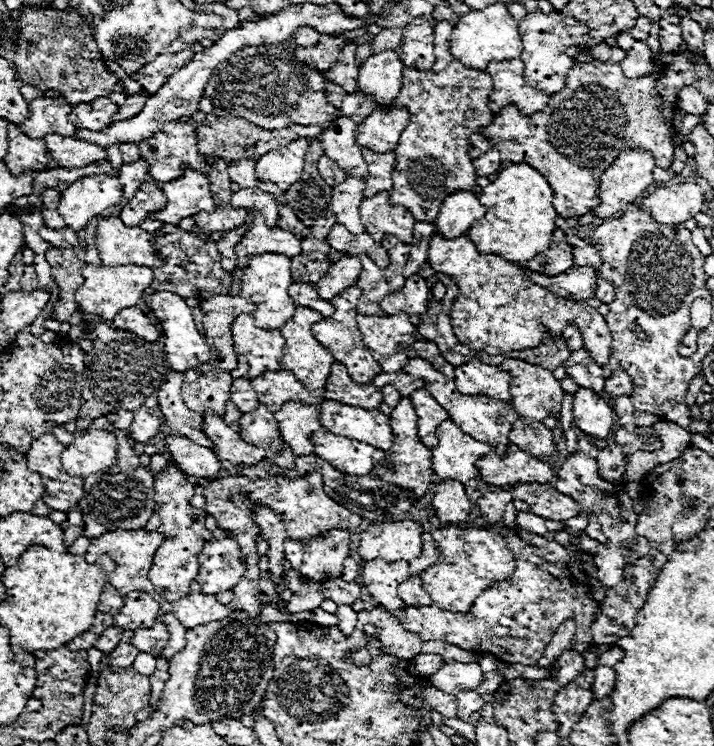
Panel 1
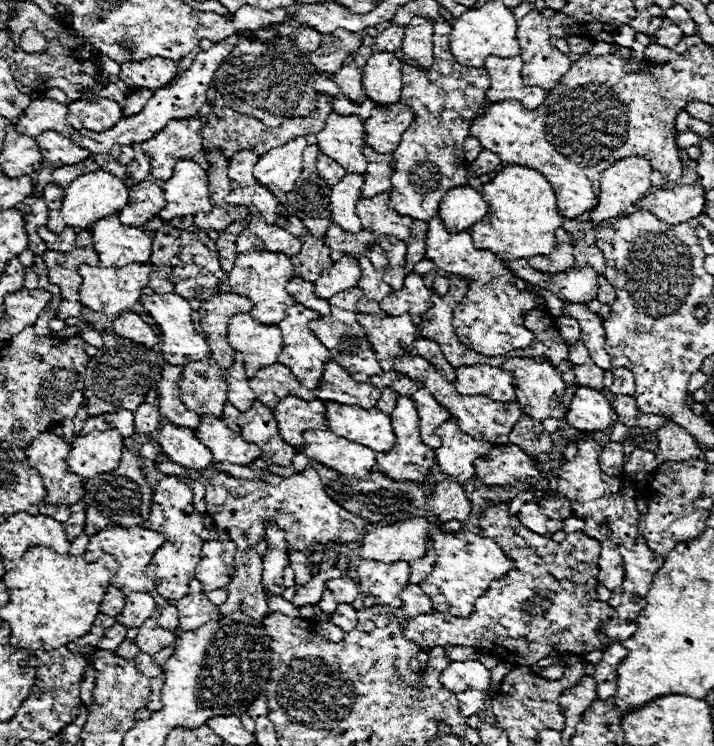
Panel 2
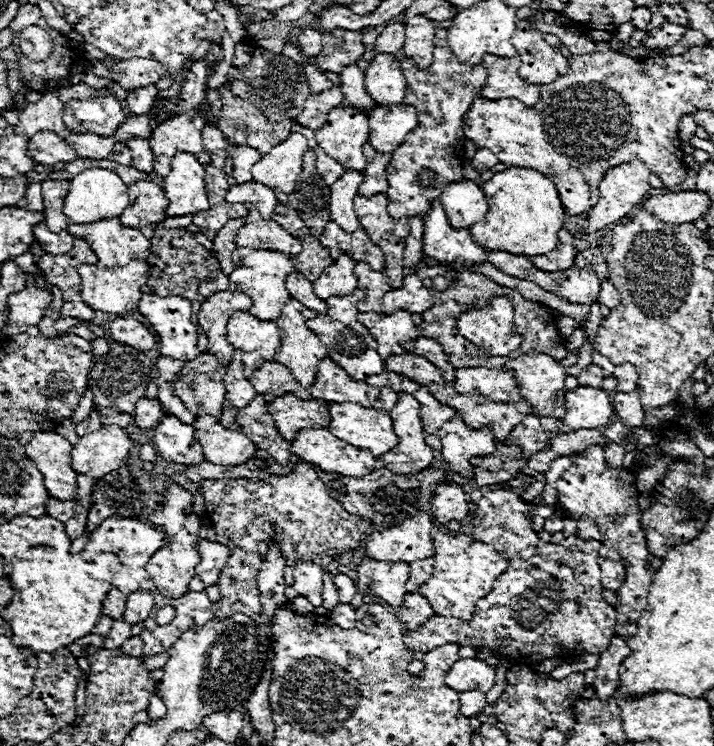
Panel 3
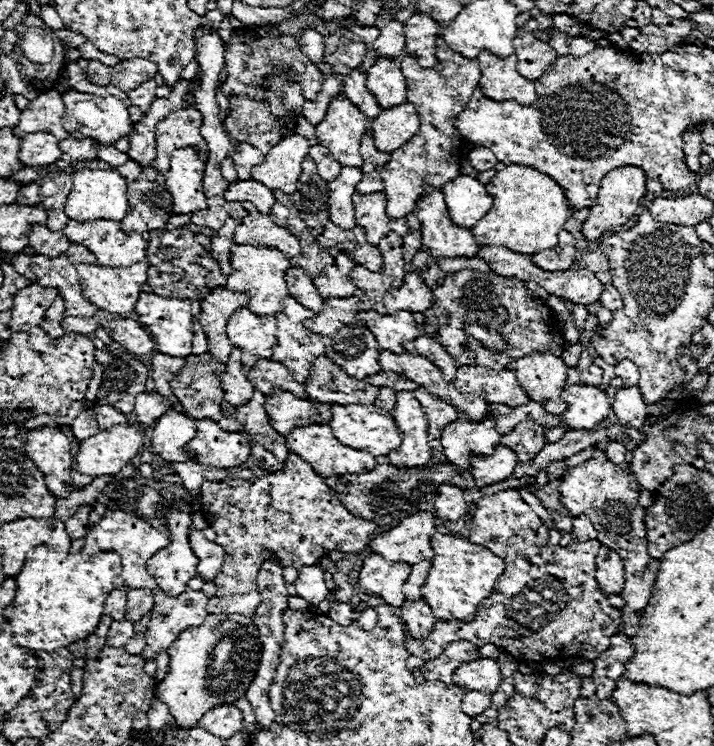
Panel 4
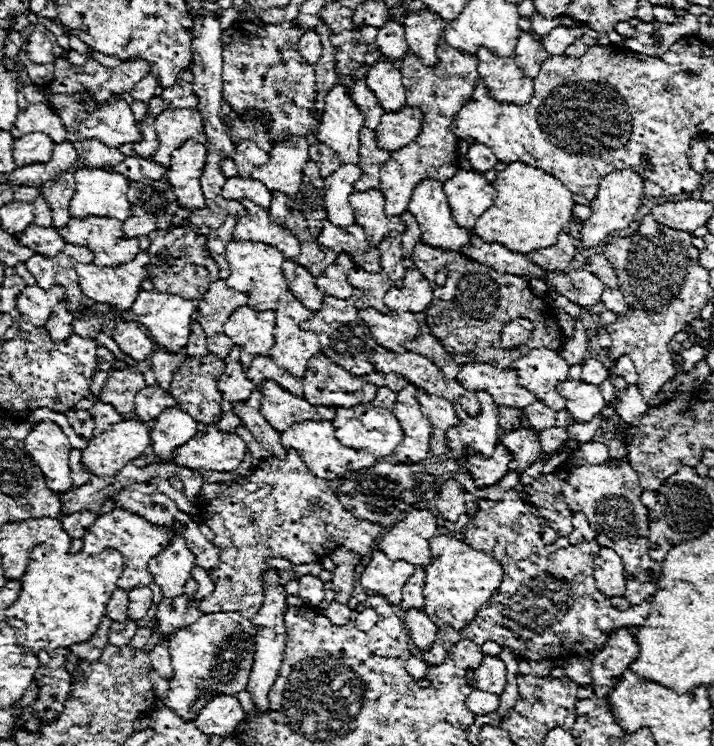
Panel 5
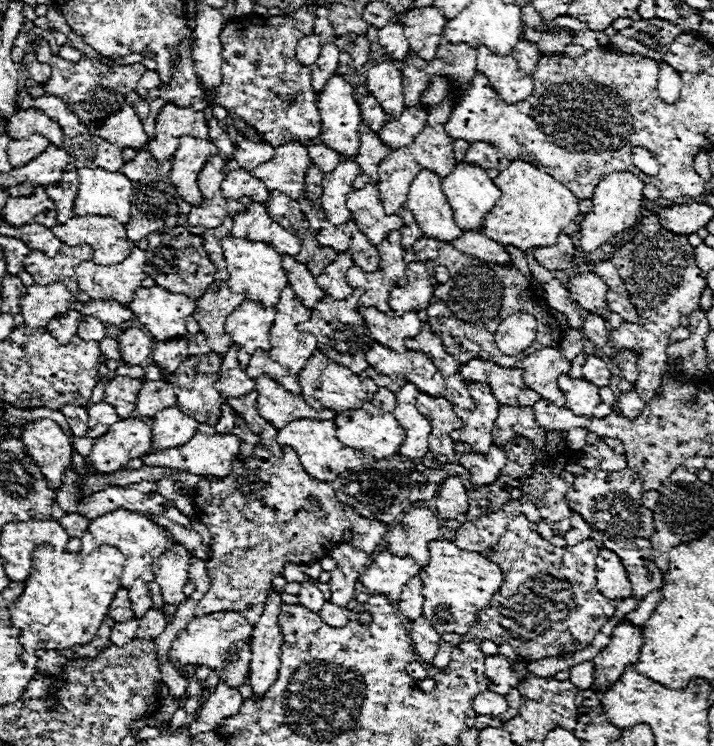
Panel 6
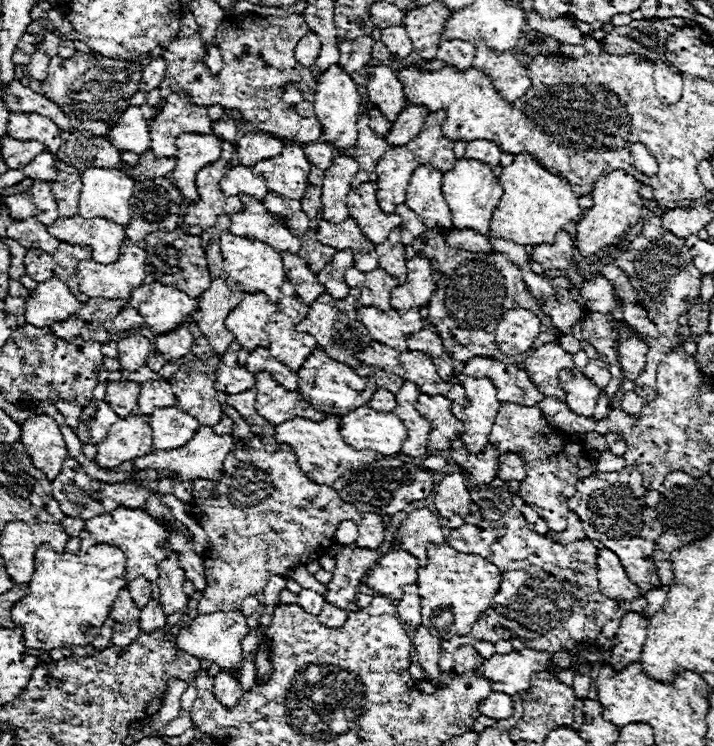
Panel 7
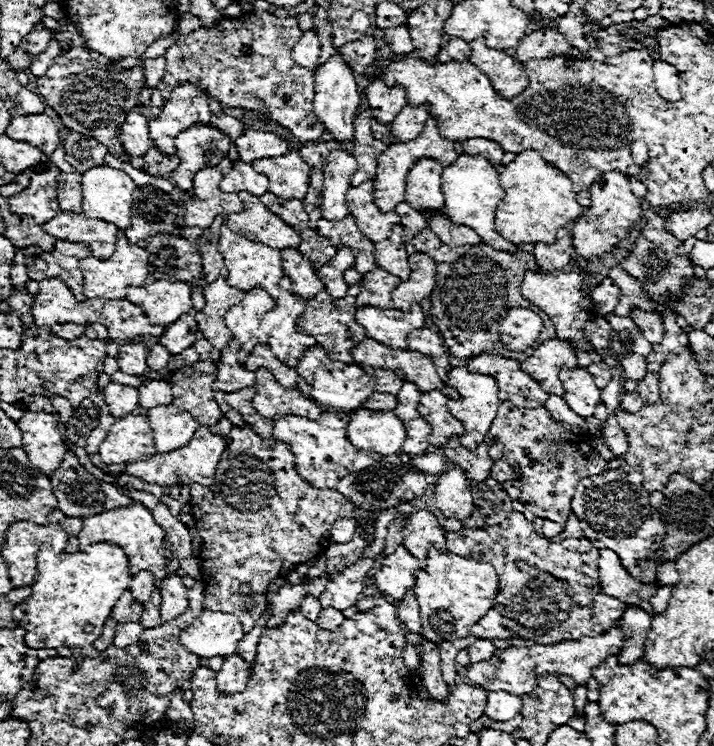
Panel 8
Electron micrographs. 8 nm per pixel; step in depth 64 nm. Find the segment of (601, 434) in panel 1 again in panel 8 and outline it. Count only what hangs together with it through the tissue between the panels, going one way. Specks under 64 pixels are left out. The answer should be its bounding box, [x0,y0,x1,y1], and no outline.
[560,368,602,418]

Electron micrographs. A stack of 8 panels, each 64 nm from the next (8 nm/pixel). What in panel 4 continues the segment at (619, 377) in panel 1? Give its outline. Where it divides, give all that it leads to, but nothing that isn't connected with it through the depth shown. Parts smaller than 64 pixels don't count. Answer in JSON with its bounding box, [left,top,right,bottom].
[616,360,638,386]

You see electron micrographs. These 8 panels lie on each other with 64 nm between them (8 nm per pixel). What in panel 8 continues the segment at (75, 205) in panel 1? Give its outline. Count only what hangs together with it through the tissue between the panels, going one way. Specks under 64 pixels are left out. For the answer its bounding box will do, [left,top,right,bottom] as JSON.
[82,166,136,230]

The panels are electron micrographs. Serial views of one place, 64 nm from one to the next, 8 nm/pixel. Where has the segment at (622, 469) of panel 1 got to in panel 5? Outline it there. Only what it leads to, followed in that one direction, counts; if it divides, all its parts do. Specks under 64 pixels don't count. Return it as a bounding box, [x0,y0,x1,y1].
[608,438,626,460]

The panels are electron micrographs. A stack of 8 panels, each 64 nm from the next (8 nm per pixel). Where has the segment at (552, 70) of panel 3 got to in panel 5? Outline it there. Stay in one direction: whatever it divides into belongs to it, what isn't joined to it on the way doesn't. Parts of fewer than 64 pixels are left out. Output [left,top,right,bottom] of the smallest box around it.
[514,32,548,78]

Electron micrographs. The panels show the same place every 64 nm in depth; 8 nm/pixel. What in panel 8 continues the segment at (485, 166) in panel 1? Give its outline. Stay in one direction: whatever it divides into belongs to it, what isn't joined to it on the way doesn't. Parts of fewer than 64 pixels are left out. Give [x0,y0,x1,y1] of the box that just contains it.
[462,138,504,166]

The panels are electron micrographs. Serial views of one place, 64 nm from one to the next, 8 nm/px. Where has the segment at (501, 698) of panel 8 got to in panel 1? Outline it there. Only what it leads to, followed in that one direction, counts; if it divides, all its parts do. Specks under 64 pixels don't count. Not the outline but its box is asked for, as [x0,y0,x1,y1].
[458,690,484,720]

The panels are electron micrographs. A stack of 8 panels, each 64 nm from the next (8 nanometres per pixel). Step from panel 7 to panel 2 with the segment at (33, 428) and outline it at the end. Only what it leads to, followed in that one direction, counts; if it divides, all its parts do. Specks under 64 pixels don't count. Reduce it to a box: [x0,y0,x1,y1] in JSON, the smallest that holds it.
[26,432,82,504]

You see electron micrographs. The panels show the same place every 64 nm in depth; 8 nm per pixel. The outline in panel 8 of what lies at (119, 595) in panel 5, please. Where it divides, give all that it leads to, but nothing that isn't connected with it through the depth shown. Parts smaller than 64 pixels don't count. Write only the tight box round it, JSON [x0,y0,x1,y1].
[112,592,144,622]

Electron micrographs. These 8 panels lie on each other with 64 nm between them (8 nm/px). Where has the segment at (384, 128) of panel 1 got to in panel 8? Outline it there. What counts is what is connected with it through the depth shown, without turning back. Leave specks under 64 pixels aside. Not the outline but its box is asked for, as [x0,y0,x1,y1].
[392,104,430,142]

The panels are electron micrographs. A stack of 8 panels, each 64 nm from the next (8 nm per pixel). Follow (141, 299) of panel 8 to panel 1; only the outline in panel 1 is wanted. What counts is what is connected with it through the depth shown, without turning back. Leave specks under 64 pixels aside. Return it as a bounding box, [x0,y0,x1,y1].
[144,292,216,372]

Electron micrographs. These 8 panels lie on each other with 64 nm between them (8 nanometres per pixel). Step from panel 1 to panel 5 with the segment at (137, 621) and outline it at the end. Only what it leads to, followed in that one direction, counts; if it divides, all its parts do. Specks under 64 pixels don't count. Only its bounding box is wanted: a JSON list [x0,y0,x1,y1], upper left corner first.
[128,586,152,620]

